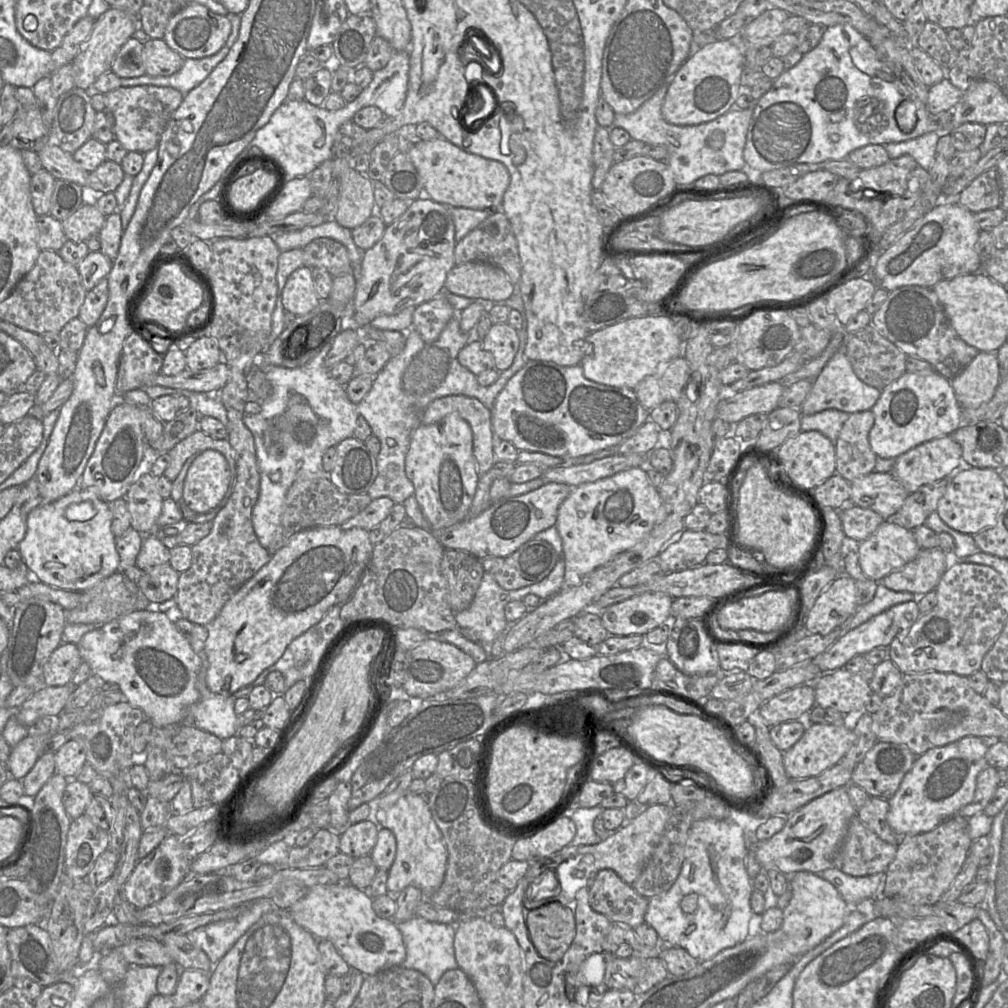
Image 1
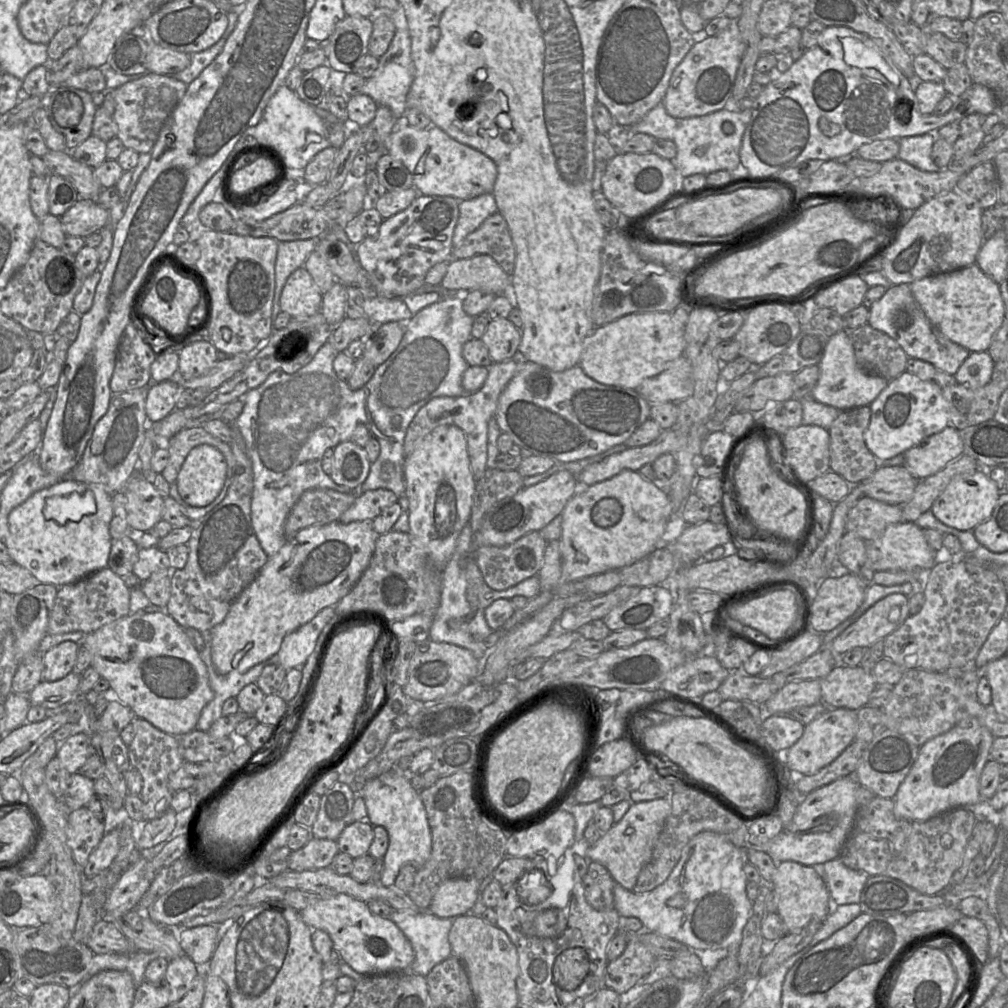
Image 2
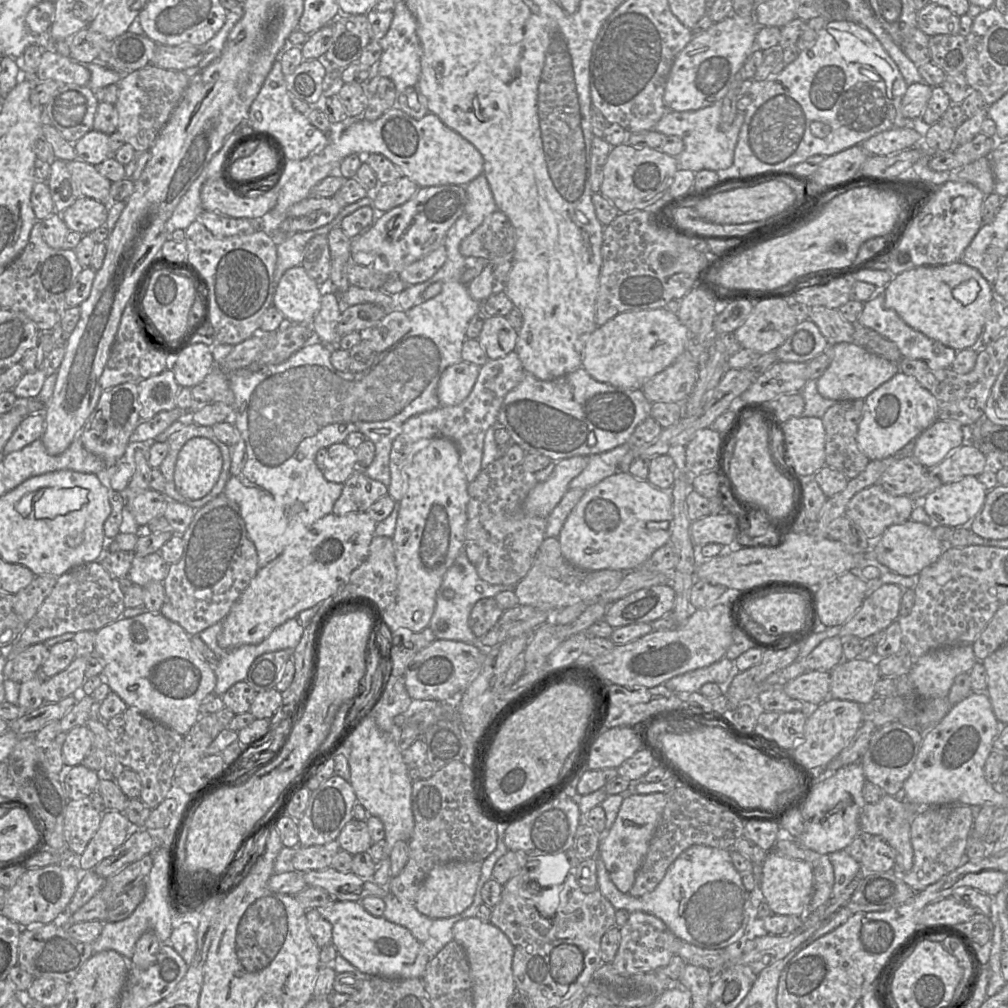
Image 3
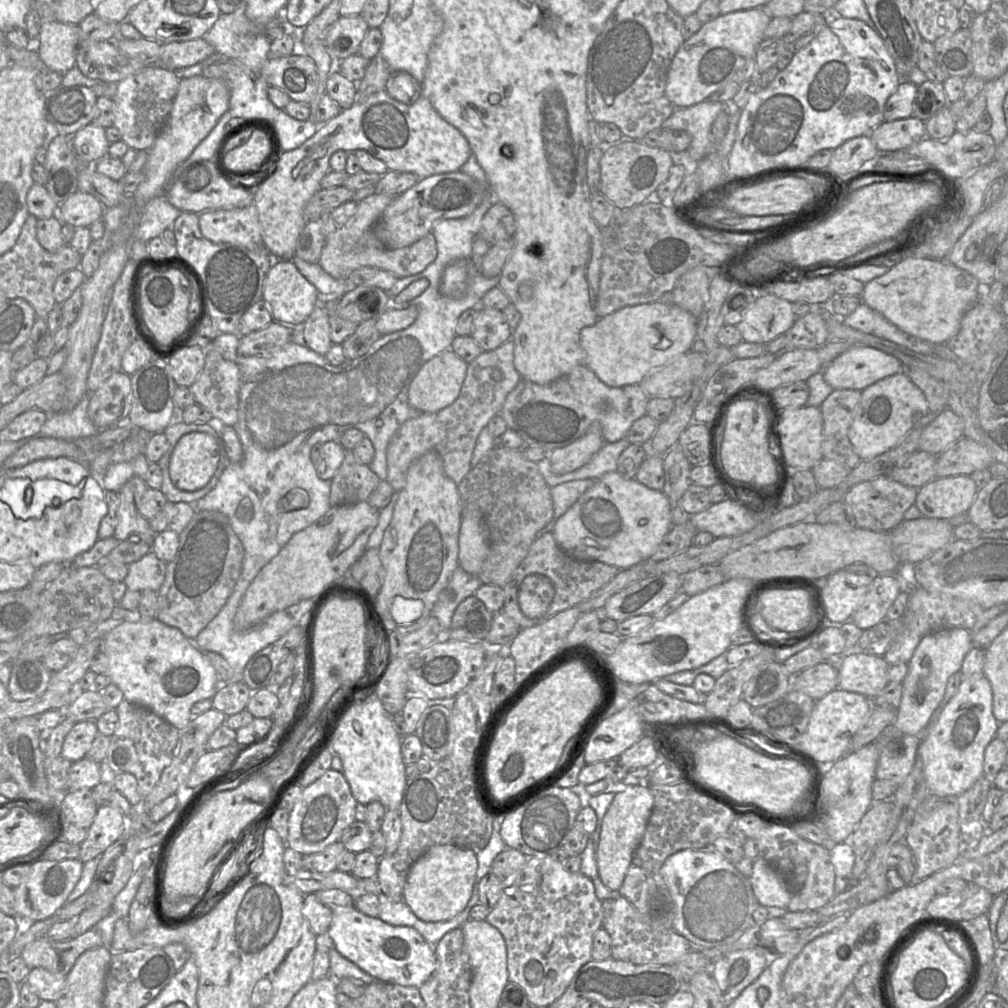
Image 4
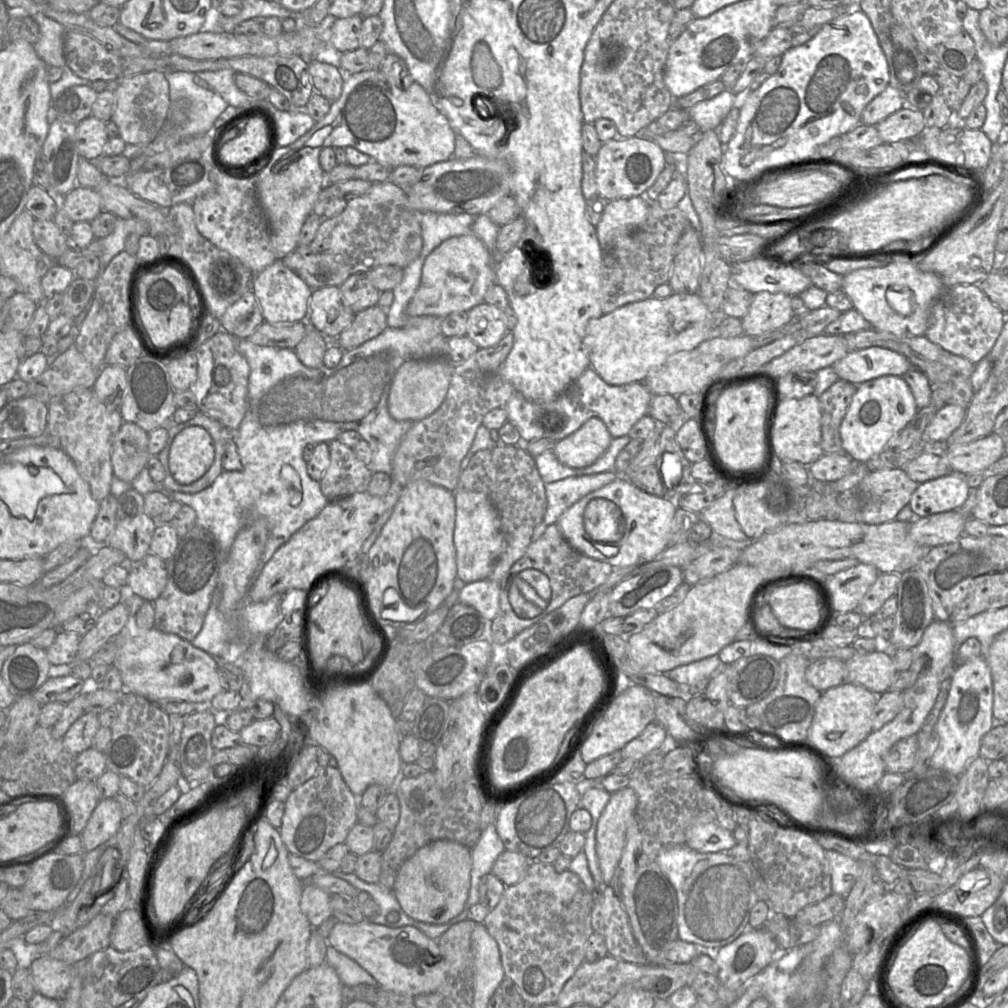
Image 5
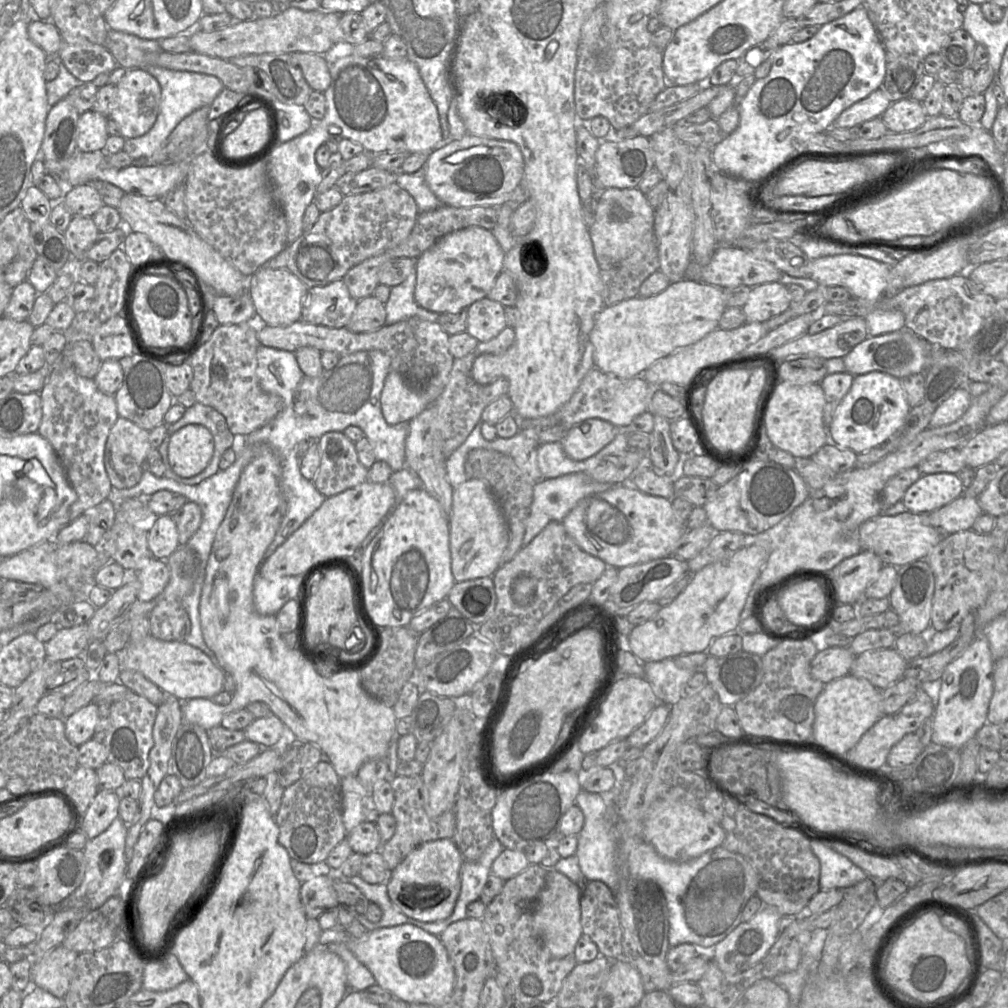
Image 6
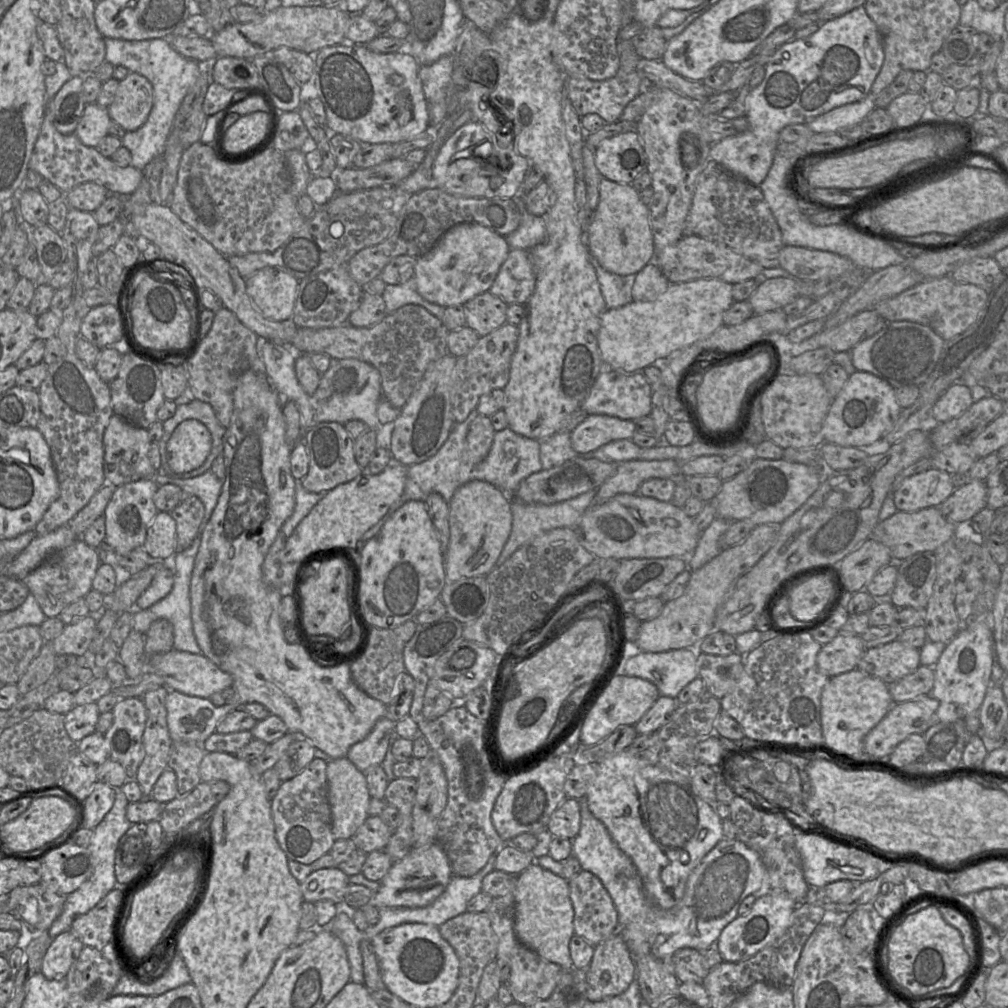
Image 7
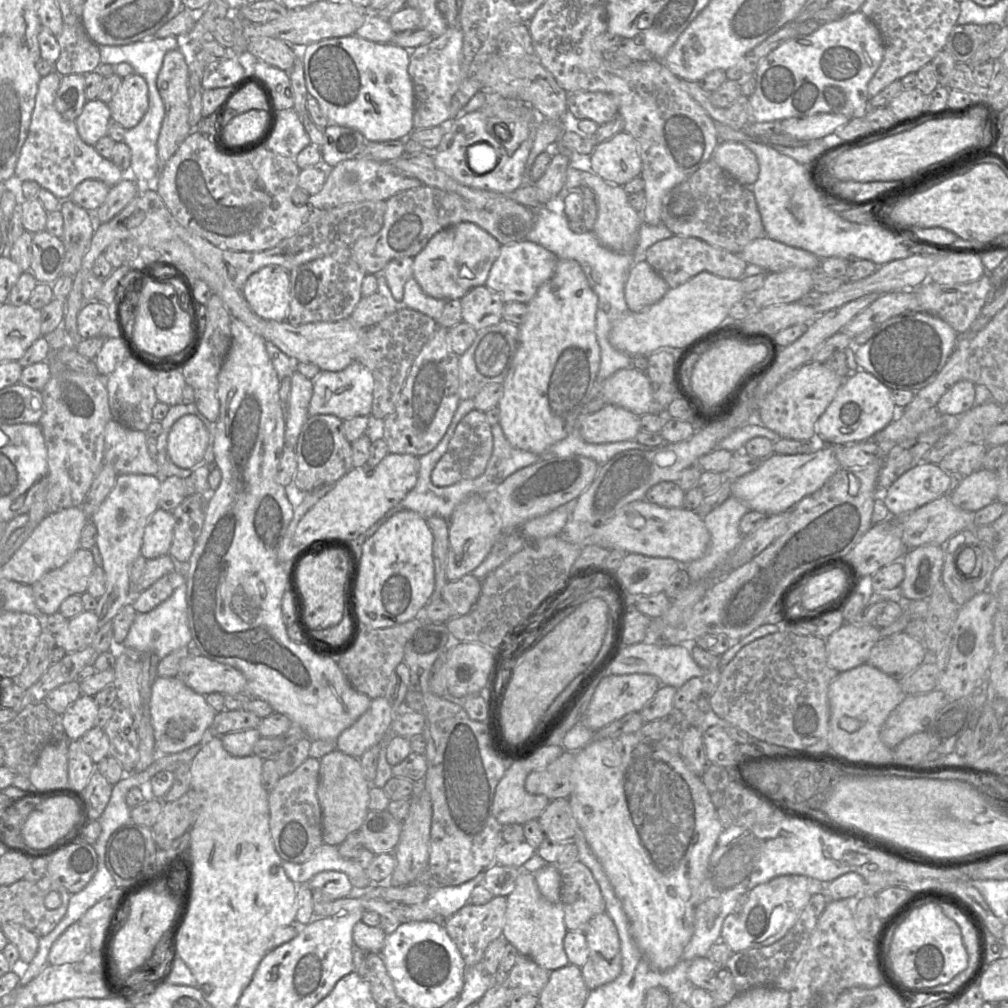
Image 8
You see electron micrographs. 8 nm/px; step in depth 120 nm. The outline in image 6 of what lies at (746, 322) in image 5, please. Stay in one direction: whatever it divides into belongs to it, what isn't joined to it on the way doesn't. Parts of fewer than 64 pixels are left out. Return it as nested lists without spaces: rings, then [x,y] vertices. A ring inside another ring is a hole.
[[[777,281],[752,287],[742,310],[746,322],[765,322],[784,312],[790,304],[786,286]]]

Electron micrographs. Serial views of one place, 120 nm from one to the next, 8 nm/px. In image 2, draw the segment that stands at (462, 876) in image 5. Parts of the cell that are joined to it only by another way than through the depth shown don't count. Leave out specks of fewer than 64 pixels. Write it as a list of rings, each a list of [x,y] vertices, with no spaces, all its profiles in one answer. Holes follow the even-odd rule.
[[[451,878],[435,891],[427,911],[439,918],[450,918],[469,913],[474,906],[480,881],[475,878]]]

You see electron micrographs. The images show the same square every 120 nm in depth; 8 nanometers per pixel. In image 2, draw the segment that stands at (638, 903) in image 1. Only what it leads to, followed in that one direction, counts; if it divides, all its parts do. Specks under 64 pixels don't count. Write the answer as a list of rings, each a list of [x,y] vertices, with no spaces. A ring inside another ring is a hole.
[[[591,861],[582,878],[587,902],[596,910],[614,908],[614,880],[609,871],[599,862]]]

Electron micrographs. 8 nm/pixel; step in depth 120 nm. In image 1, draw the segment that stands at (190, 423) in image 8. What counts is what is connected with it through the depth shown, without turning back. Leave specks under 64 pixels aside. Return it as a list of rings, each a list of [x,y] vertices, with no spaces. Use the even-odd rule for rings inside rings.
[[[212,449],[200,453],[192,462],[184,481],[183,498],[195,513],[214,509],[224,498],[230,483],[225,456]]]

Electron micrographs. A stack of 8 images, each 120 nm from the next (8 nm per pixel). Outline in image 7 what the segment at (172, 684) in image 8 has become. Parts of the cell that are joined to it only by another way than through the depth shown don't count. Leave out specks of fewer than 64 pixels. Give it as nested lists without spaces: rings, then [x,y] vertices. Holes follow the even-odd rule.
[[[169,690],[165,706],[167,726],[173,742],[203,744],[216,730],[218,723],[236,706],[217,707],[208,698],[189,696]]]

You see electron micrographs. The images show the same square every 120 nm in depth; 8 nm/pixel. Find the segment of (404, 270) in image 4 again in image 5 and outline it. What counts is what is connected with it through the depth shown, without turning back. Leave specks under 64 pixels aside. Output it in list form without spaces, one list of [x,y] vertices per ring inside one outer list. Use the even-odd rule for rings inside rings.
[[[387,180],[374,183],[367,193],[349,200],[340,215],[323,218],[313,241],[306,246],[298,245],[281,261],[315,290],[326,286],[340,287],[349,276],[366,273],[381,265],[396,265],[404,269],[420,255],[422,246],[421,213],[410,207],[405,189]]]

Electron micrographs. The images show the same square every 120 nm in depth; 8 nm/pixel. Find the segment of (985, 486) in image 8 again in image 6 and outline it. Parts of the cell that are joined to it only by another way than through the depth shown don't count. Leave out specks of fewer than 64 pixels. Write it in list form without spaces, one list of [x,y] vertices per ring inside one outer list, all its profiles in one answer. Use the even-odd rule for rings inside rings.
[[[962,494],[949,504],[928,514],[928,517],[929,524],[944,536],[970,529],[982,513],[977,498]]]

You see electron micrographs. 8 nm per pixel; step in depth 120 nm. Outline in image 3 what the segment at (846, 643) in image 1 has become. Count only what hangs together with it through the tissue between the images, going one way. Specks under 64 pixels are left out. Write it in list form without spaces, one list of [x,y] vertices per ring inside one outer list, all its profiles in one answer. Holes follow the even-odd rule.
[[[884,584],[864,599],[860,608],[840,628],[839,636],[856,636],[864,640],[875,633],[886,630],[898,617],[903,588],[896,584]]]

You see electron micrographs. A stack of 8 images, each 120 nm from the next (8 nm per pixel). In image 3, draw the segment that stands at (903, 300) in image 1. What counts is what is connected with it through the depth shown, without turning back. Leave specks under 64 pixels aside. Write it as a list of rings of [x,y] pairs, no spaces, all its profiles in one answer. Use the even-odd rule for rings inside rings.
[[[883,290],[877,291],[871,299],[864,303],[863,311],[857,323],[876,331],[883,337],[894,342],[901,352],[902,357],[922,360],[933,369],[951,368],[957,354],[957,351],[953,348],[947,347],[907,325],[893,309],[886,306]]]

